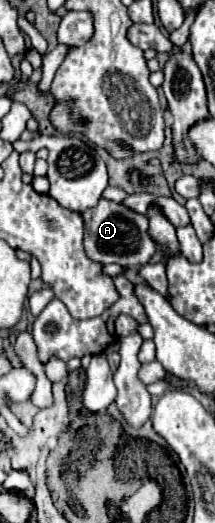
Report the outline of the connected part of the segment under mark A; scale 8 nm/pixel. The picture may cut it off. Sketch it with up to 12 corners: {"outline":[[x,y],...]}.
{"outline":[[102,198],[82,212],[84,250],[100,264],[148,264],[148,218]]}

